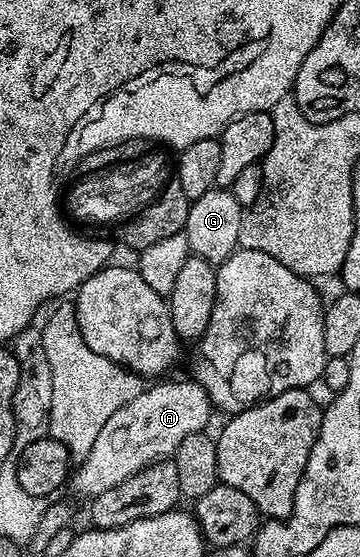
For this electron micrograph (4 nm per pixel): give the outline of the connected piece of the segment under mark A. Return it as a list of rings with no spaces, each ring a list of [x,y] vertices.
[[[164,378],[153,383],[156,384],[153,388],[145,387],[138,394],[138,398],[133,398],[131,402],[126,402],[126,406],[114,410],[114,415],[106,421],[106,426],[102,426],[98,438],[94,438],[94,446],[90,446],[90,454],[85,460],[79,461],[71,473],[70,489],[72,488],[74,495],[91,498],[98,494],[106,494],[106,490],[114,490],[114,486],[138,474],[138,470],[175,456],[178,446],[182,446],[182,442],[190,438],[190,434],[205,431],[209,427],[208,419],[214,415],[214,409],[212,399],[206,394],[206,390],[192,378],[168,379]]]

